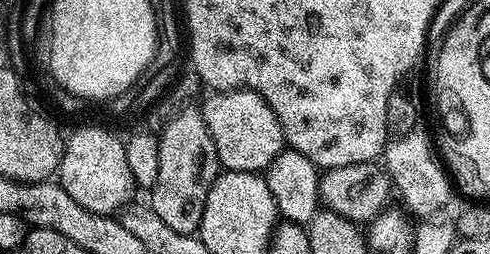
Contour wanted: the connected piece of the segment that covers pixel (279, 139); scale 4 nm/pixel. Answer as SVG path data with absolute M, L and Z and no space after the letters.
M224 90L208 95L201 109L209 136L213 136L217 148L220 167L250 174L266 171L267 165L285 149L281 120L270 104L255 90Z

